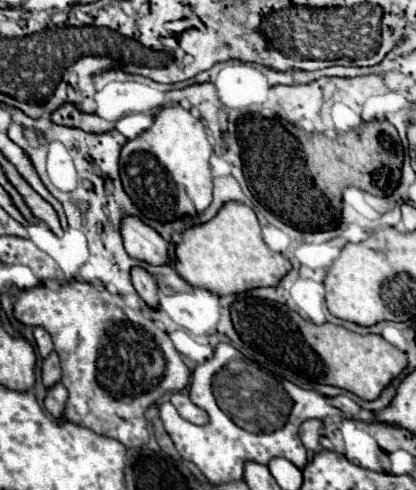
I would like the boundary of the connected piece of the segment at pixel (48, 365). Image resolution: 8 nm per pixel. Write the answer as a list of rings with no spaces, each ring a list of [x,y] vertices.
[[[55,351],[43,361],[41,377],[43,377],[43,385],[45,385],[47,389],[51,389],[55,383],[61,381],[61,367],[59,367],[59,357],[57,357]]]

